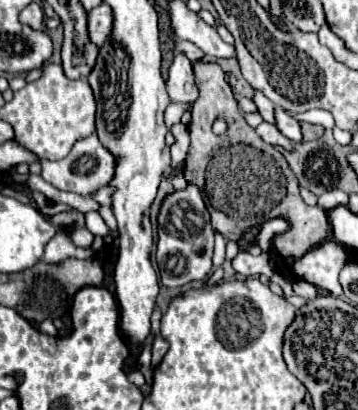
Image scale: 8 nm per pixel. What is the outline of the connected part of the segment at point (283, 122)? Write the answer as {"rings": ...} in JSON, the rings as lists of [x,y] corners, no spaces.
{"rings":[[[276,107],[276,127],[278,127],[280,133],[286,135],[292,143],[300,143],[300,141],[302,141],[300,123],[294,121],[290,115],[286,115],[280,107]]]}

